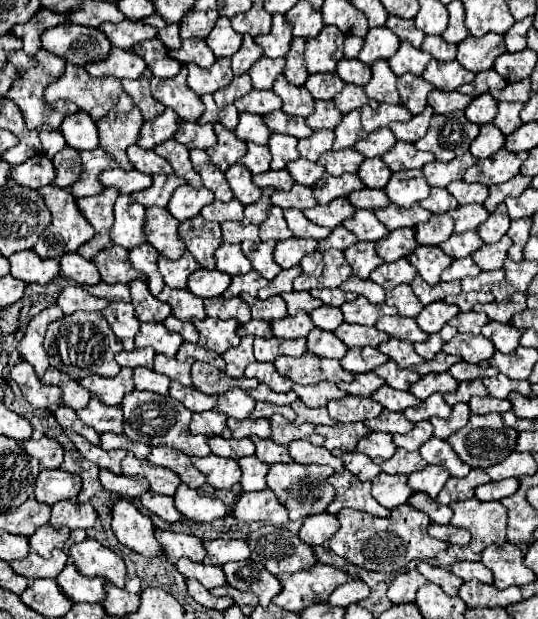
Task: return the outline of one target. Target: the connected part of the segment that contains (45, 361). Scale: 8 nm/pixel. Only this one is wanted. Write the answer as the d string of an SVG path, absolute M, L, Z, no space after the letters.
M57 305L43 309L39 315L31 319L31 325L27 327L27 333L23 335L23 341L19 341L19 355L35 367L35 373L39 377L43 377L45 371L49 369L49 357L45 349L41 347L43 335L47 331L47 325L61 317L63 317L63 311Z

